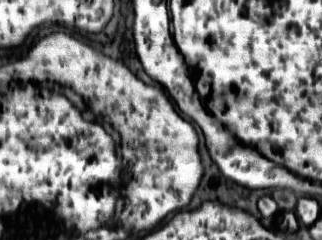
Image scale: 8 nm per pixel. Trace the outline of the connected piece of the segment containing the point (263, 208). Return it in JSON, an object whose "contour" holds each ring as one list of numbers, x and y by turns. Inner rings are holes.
{"contour":[[265,195,258,200,258,211,263,218,271,218,279,211,276,201,270,195]]}

